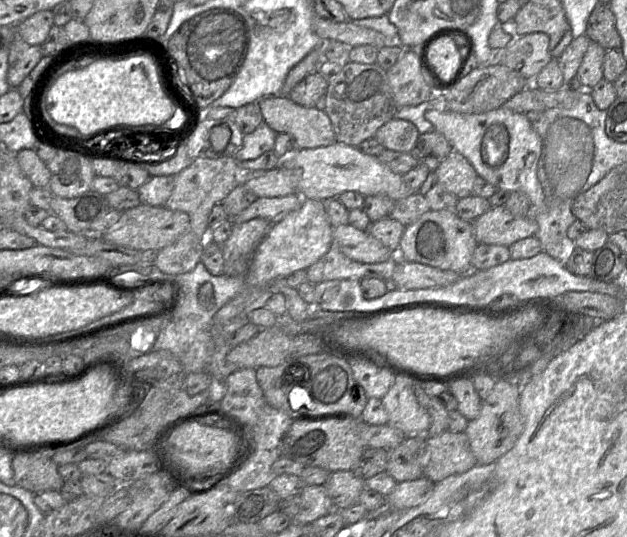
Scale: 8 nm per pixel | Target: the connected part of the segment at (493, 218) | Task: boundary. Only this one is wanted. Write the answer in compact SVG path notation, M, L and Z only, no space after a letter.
M502 205L491 207L473 222L478 244L510 247L518 240L534 236L538 226L531 216L519 217Z

